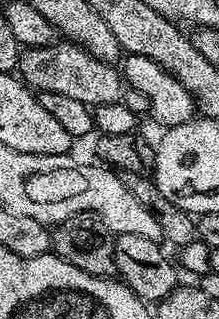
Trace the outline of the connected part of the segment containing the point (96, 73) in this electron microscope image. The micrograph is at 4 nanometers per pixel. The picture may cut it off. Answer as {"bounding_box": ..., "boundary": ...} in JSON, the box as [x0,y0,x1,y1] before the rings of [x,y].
{"bounding_box":[17,40,125,108],"boundary":[[[66,40],[56,41],[49,46],[24,49],[20,53],[17,70],[22,81],[36,91],[57,92],[57,96],[81,100],[81,104],[92,108],[120,101],[125,89],[123,75],[112,63],[102,62],[82,46]]]}

